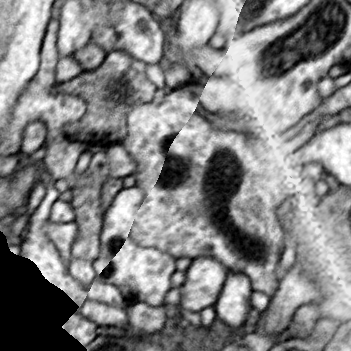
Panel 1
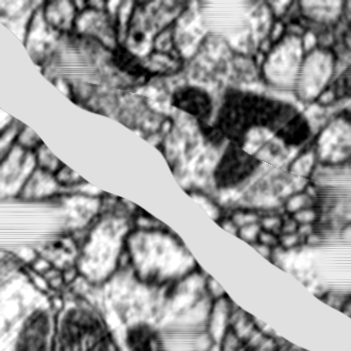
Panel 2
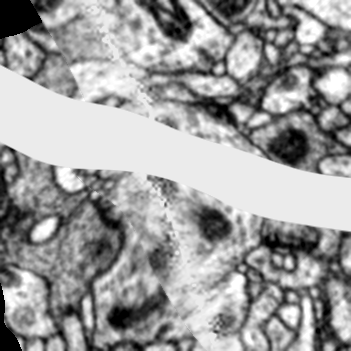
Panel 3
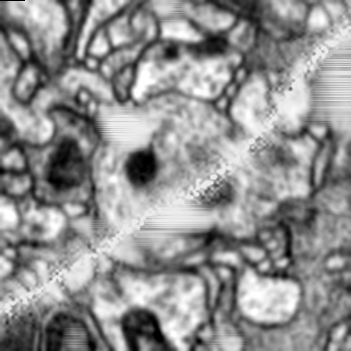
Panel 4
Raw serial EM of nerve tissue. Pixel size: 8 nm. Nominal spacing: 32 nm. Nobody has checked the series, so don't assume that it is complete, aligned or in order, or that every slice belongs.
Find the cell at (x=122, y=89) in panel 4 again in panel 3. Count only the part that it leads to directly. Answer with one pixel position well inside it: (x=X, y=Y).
(x=255, y=280)

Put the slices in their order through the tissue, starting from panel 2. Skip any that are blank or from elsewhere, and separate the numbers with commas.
2, 1, 3, 4

